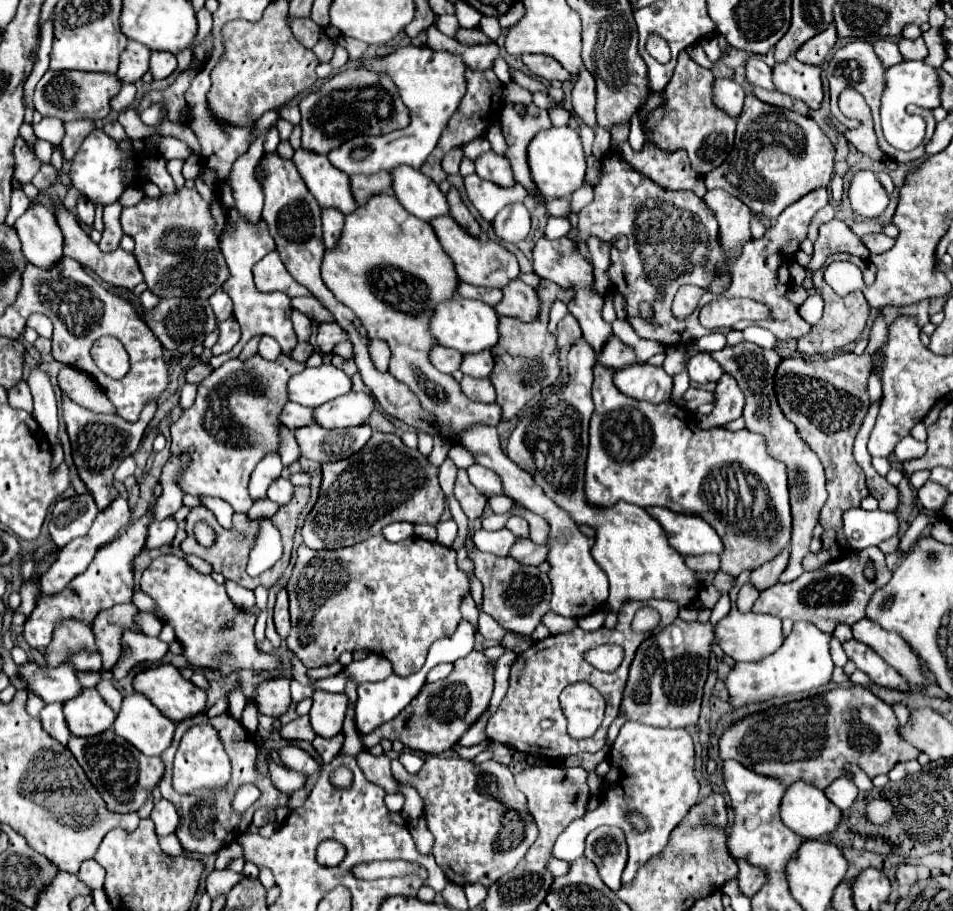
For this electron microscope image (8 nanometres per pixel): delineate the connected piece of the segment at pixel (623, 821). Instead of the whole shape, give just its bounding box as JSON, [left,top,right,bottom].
[553,722,699,884]

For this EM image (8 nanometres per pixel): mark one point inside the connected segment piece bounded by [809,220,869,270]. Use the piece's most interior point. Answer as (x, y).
(834, 237)

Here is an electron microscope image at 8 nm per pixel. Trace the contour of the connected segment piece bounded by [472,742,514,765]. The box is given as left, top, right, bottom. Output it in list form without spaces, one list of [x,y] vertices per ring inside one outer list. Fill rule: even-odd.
[[[494,742],[492,745],[479,755],[477,755],[472,762],[475,764],[480,764],[489,759],[495,759],[505,765],[509,765],[514,749],[509,748],[509,743]]]

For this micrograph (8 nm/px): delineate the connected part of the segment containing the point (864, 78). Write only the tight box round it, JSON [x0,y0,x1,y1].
[827,40,925,162]

